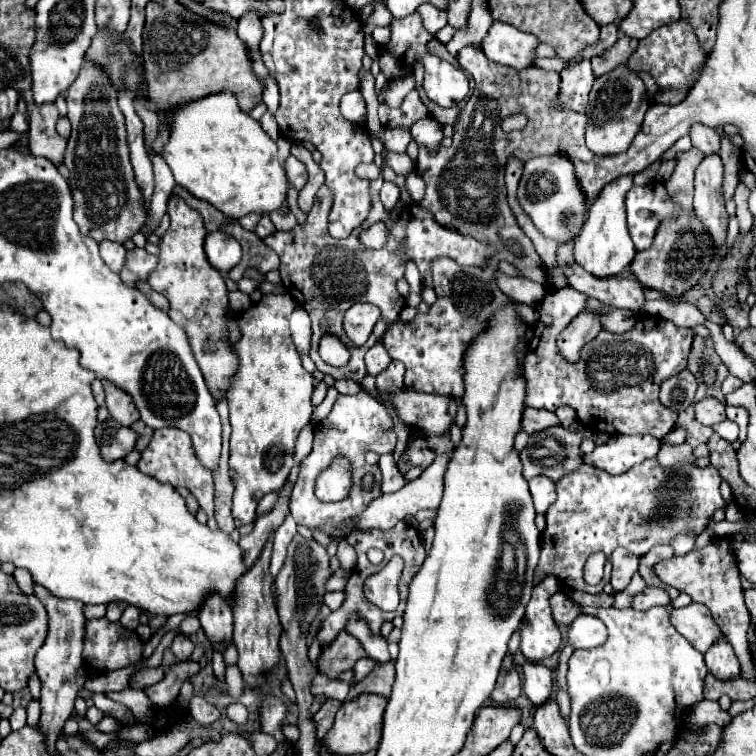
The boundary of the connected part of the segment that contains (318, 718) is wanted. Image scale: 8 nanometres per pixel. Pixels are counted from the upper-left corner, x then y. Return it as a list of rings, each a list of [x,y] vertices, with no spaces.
[[[326,699],[326,703],[320,707],[320,711],[314,715],[314,723],[316,723],[316,731],[318,731],[318,739],[322,739],[326,735],[326,731],[332,727],[334,723],[334,715],[340,709],[340,701],[336,699]]]

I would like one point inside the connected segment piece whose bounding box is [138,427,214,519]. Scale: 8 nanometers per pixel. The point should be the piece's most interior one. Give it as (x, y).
(169, 458)

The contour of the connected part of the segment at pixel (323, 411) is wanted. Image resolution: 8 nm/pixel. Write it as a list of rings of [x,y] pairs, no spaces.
[[[330,387],[328,389],[328,395],[326,395],[326,399],[314,409],[314,413],[312,413],[312,423],[318,423],[318,421],[322,421],[322,419],[326,419],[328,417],[328,413],[330,413],[330,409],[332,409],[332,405],[334,405],[334,399],[338,397],[338,391],[336,391],[336,387]]]

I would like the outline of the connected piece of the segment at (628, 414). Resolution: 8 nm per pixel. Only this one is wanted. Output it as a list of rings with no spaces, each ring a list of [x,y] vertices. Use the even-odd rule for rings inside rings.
[[[562,287],[562,289],[552,289],[546,293],[544,301],[540,301],[540,319],[534,327],[534,337],[528,343],[528,353],[526,353],[526,363],[524,363],[524,375],[528,379],[528,395],[526,395],[526,405],[536,407],[536,409],[546,409],[546,411],[556,411],[562,405],[570,405],[576,409],[578,419],[588,425],[594,433],[606,431],[606,433],[620,433],[620,435],[652,435],[656,439],[664,437],[674,425],[676,425],[676,411],[666,411],[666,407],[658,399],[658,391],[662,381],[668,377],[676,375],[686,367],[694,332],[691,328],[676,327],[672,321],[652,317],[652,315],[638,315],[634,329],[626,333],[610,333],[602,331],[596,339],[586,343],[580,351],[580,359],[576,363],[566,361],[556,347],[558,335],[568,327],[568,323],[582,311],[586,306],[588,297],[574,287]]]

